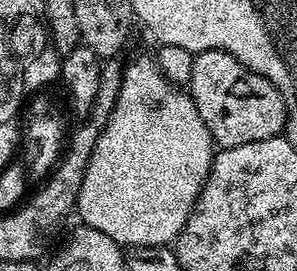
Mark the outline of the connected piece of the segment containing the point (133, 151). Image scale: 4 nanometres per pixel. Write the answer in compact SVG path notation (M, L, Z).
M155 55L136 56L124 64L122 90L118 90L114 114L110 114L110 122L106 122L94 154L90 154L86 178L82 178L82 190L76 199L76 212L85 225L102 231L125 249L171 245L190 218L212 169L213 155L212 135L206 130L206 122L202 122L202 114L198 114L191 95L164 75Z

